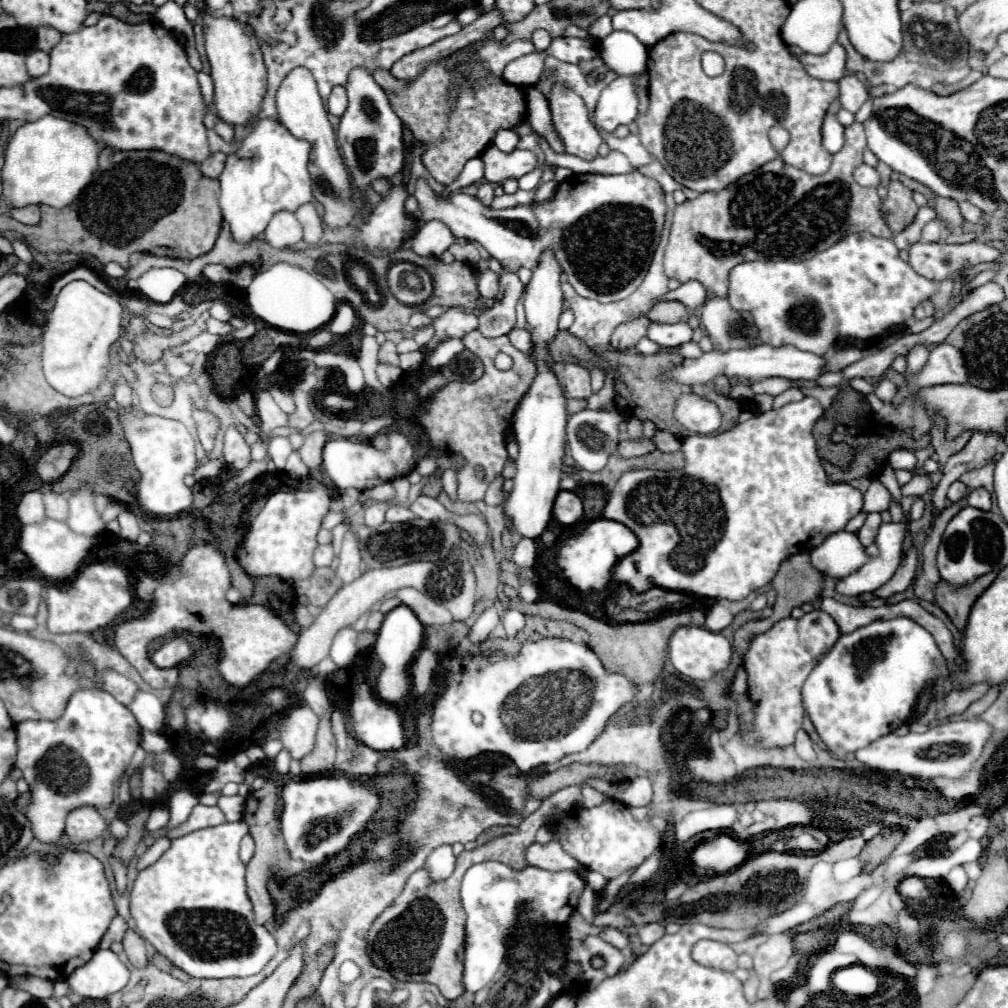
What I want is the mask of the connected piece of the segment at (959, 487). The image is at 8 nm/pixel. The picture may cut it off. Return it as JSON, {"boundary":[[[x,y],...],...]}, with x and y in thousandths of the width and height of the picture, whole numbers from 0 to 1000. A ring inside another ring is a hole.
{"boundary":[[[952,476],[944,478],[942,484],[940,484],[940,496],[942,496],[942,498],[950,498],[950,496],[954,496],[956,490],[958,490],[958,486],[960,486],[960,484],[958,484]]]}

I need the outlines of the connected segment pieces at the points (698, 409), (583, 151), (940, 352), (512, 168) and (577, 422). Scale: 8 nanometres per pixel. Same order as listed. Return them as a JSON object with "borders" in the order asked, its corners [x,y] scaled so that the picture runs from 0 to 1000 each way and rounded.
{"borders":[[[[690,391],[675,393],[671,399],[669,413],[685,429],[706,431],[714,425],[714,407],[710,405],[710,401]]],[[[552,83],[548,87],[546,109],[548,121],[560,139],[562,151],[577,159],[589,159],[598,137],[585,121],[583,109],[575,95],[571,95],[565,87]]],[[[931,341],[921,355],[921,361],[907,373],[899,373],[899,377],[907,383],[921,385],[931,381],[958,381],[960,367],[956,365],[956,349],[942,343]]],[[[486,145],[478,153],[478,159],[482,165],[480,179],[490,181],[490,183],[500,181],[504,175],[516,177],[516,175],[524,173],[526,169],[530,169],[534,163],[532,153],[526,149],[510,149],[508,153],[500,153],[492,145]]],[[[575,407],[565,411],[563,421],[562,421],[562,431],[563,431],[563,446],[571,460],[579,466],[591,468],[597,466],[603,458],[603,452],[611,448],[613,442],[613,421],[619,417],[619,413],[613,407],[607,409],[597,409],[597,407]]]]}

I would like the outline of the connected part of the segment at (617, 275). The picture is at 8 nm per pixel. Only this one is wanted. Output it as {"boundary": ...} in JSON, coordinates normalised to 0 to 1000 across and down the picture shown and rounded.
{"boundary":[[[569,173],[538,202],[488,208],[464,192],[435,196],[421,179],[411,190],[419,216],[440,220],[452,236],[476,240],[504,270],[532,266],[538,250],[548,248],[562,280],[573,294],[593,300],[623,296],[639,278],[659,224],[659,190],[639,173]]]}

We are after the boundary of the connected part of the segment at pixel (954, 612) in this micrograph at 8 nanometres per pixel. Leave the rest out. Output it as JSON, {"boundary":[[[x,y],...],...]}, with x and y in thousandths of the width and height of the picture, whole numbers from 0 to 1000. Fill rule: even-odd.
{"boundary":[[[980,567],[956,583],[946,583],[937,575],[931,577],[929,599],[940,609],[940,613],[952,627],[956,627],[960,619],[960,611],[966,597],[976,589],[976,585],[986,577],[986,573],[988,573],[988,567]]]}

